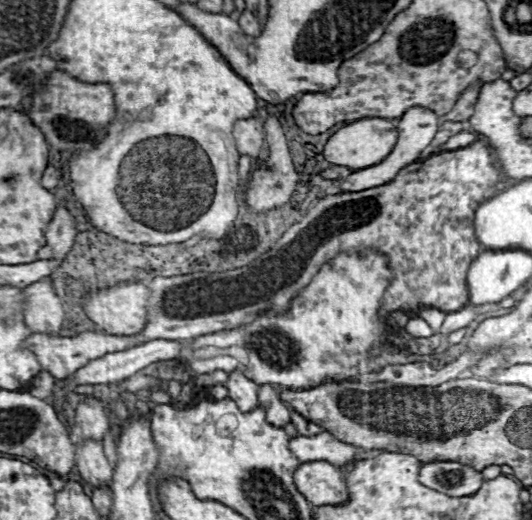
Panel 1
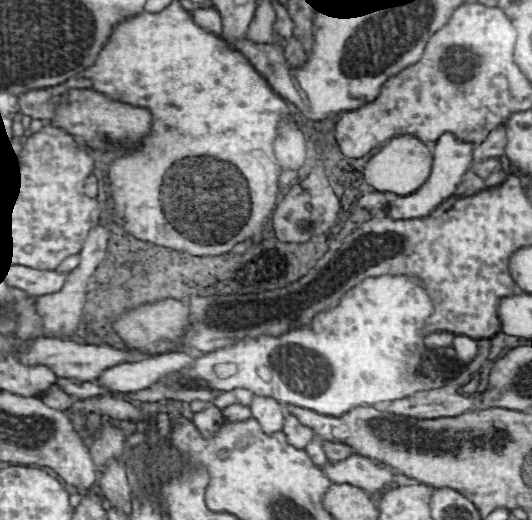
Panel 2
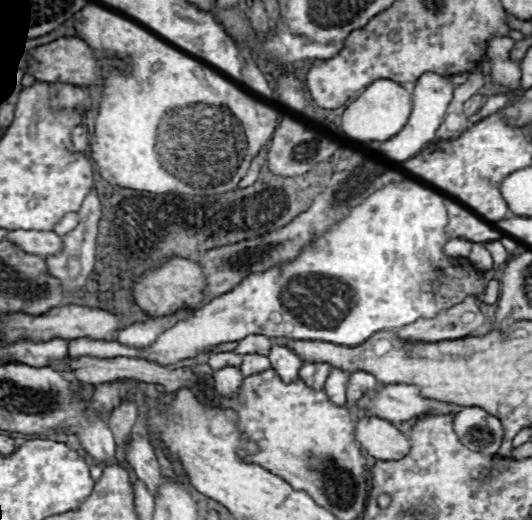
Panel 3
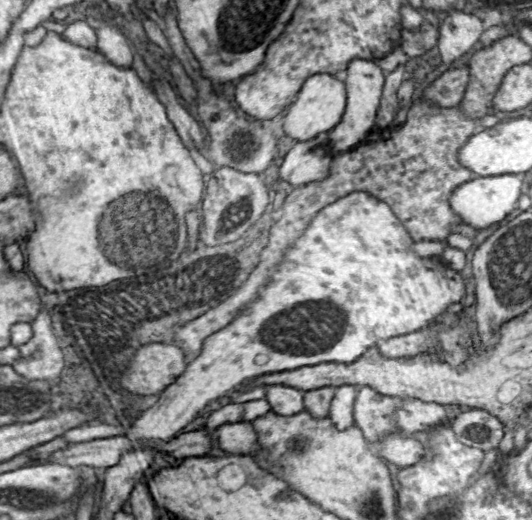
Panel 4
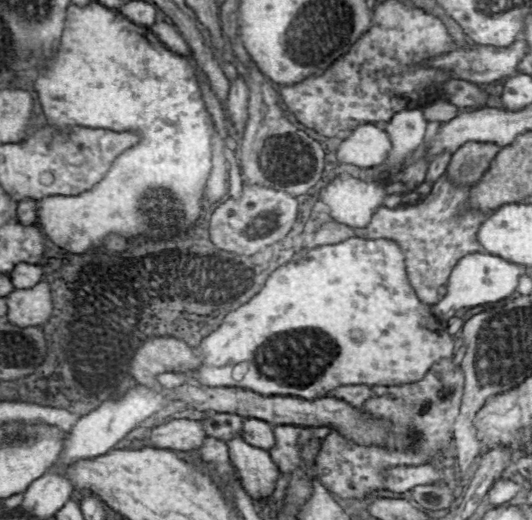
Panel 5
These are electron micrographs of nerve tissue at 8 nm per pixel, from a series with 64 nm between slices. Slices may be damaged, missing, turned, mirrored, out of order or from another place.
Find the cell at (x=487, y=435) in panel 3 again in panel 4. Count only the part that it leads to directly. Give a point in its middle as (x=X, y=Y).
(x=477, y=428)

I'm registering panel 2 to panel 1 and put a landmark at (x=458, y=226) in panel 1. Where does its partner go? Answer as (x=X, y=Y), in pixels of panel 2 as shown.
(x=494, y=271)

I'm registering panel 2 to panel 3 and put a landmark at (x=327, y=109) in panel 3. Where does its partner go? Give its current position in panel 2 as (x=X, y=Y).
(x=353, y=156)

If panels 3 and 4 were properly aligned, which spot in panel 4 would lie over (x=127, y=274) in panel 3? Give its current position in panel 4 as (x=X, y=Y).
(x=100, y=365)

